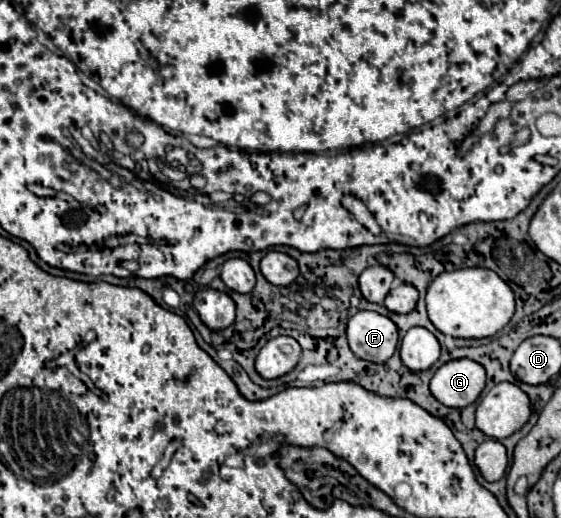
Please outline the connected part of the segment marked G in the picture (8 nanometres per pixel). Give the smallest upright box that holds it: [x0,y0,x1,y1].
[431,359,485,409]

